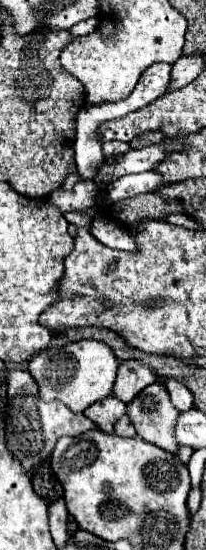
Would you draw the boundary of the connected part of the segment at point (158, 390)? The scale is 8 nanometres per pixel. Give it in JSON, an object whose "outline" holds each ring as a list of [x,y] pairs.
{"outline":[[[152,383],[144,391],[140,391],[134,397],[134,401],[128,403],[126,413],[128,413],[130,421],[132,421],[132,425],[136,427],[136,433],[144,441],[148,441],[148,443],[152,443],[152,445],[156,445],[156,447],[160,447],[160,449],[164,449],[168,453],[178,455],[180,445],[178,445],[176,437],[174,437],[174,427],[176,427],[176,419],[178,419],[180,411],[170,403],[170,395],[168,395],[168,391],[166,391],[166,387],[162,383]]]}

